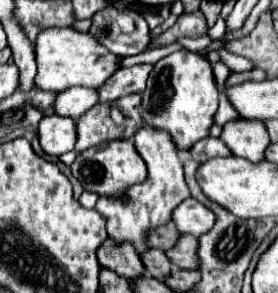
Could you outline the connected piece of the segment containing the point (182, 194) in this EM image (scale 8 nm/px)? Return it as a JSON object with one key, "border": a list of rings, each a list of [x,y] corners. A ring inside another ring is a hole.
{"border":[[[144,125],[134,135],[134,143],[136,143],[136,151],[148,165],[148,179],[142,185],[128,187],[120,197],[100,197],[94,207],[106,219],[108,237],[114,239],[114,243],[118,245],[130,243],[138,255],[150,249],[146,245],[148,233],[172,221],[172,211],[178,207],[178,203],[190,197],[190,189],[184,181],[182,163],[178,159],[178,149],[174,149],[174,143],[170,141],[172,139],[166,131],[158,131],[158,129],[154,131],[152,127]],[[124,197],[126,197],[126,203],[124,203]]]}

